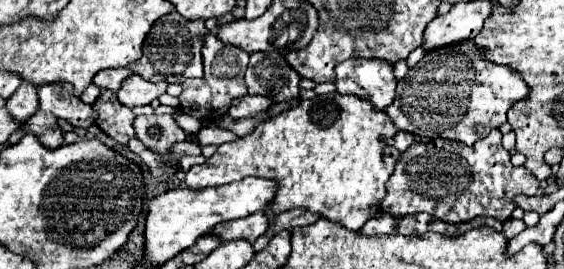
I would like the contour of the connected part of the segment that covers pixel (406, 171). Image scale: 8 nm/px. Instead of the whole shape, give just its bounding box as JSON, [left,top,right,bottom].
[381,130,543,224]

